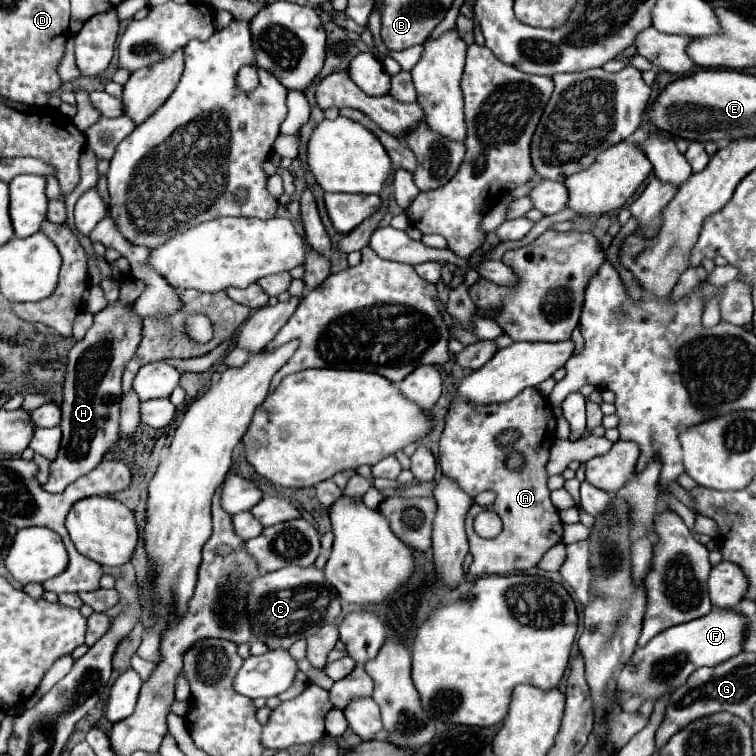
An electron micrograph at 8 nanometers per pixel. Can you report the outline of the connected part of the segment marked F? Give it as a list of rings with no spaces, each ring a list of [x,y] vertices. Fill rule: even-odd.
[[[713,609],[711,613],[669,627],[655,635],[645,647],[639,647],[631,659],[631,667],[625,667],[617,677],[617,687],[629,691],[631,695],[639,693],[645,699],[659,699],[669,689],[681,687],[685,679],[699,667],[713,667],[725,659],[739,655],[745,645],[745,625],[751,621],[737,609]]]

